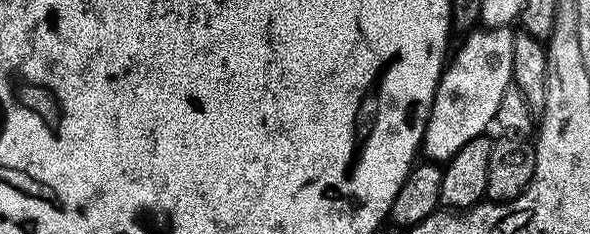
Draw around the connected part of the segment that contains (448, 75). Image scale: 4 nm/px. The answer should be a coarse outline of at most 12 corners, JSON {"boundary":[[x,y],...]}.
{"boundary":[[510,26],[475,28],[434,93],[421,153],[483,137],[512,85]]}

